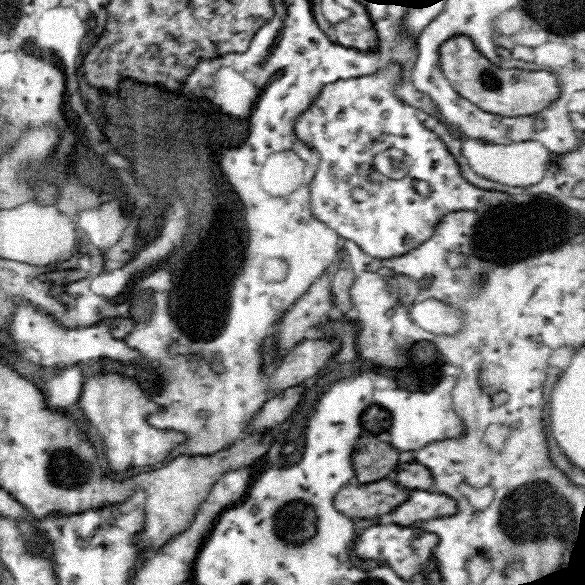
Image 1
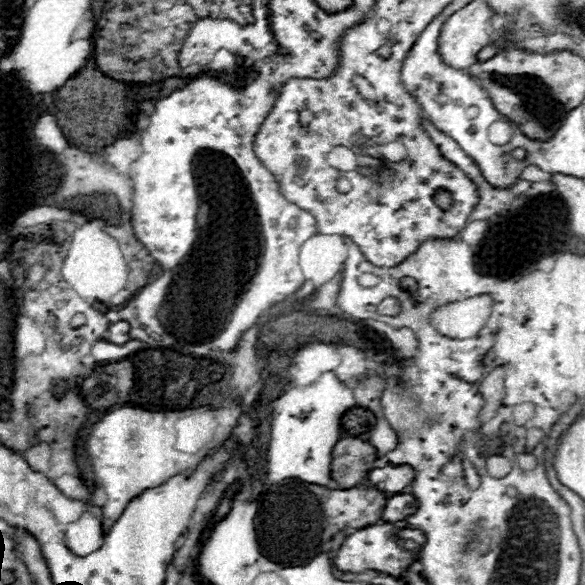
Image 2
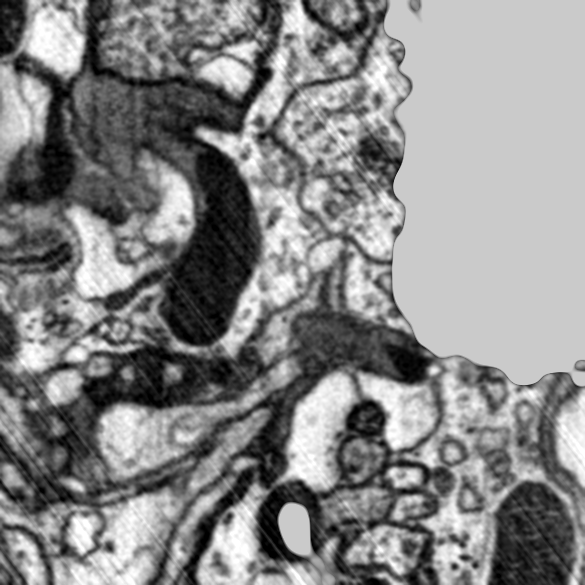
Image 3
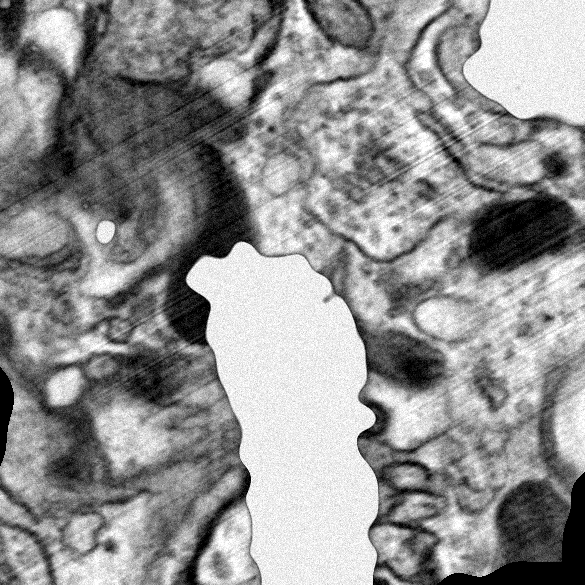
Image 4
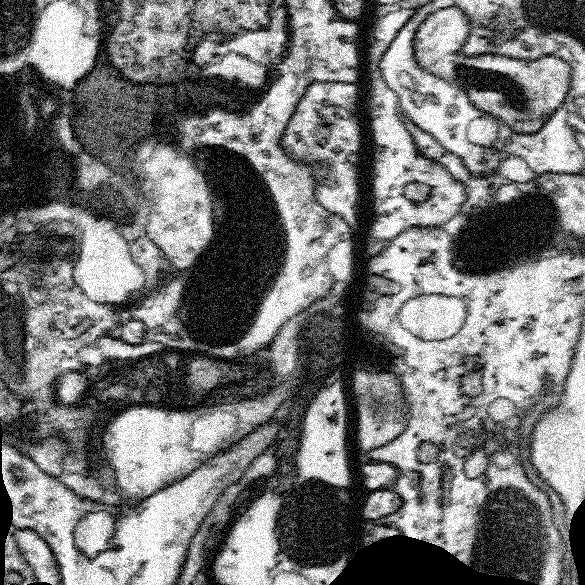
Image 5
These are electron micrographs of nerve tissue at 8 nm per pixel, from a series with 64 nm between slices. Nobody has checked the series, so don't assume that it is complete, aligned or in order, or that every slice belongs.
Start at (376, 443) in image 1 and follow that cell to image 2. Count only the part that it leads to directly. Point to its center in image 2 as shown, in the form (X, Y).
(352, 459)

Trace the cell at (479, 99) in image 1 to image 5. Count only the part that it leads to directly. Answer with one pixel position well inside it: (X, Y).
(521, 92)

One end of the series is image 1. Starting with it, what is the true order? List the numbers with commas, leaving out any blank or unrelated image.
1, 4, 3, 5, 2

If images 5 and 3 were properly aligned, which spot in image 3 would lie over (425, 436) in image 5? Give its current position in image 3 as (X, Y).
(448, 438)

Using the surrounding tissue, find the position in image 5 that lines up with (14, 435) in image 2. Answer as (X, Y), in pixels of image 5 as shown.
(23, 436)

